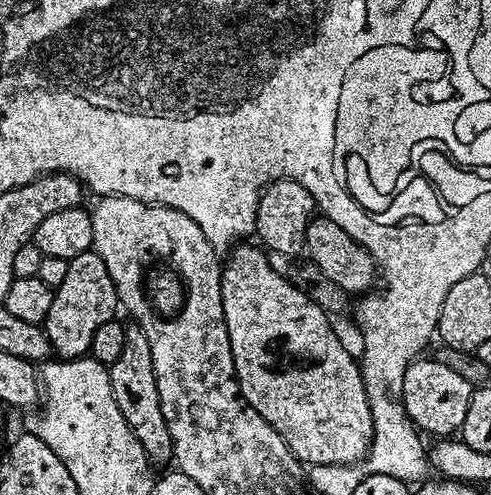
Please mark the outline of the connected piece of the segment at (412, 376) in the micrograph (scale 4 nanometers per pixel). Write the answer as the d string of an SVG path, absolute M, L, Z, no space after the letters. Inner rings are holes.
M415 359L404 371L404 379L400 390L402 407L406 410L406 414L410 416L410 421L415 429L423 434L435 433L433 436L438 439L446 439L461 430L464 423L464 415L468 415L468 403L472 399L475 386L470 385L468 379L463 379L462 376L456 375L456 371L452 371L452 367L444 367L444 363L440 363L436 359L422 360Z

